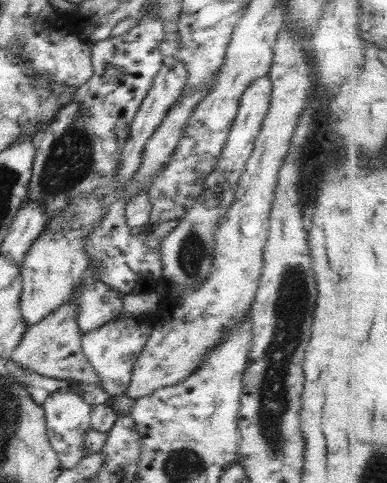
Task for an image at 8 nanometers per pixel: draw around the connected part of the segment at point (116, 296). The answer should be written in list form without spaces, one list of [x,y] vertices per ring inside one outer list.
[[[85,280],[76,293],[76,320],[80,332],[87,333],[111,322],[117,316],[125,315],[124,295],[125,293],[108,287],[101,280]]]

